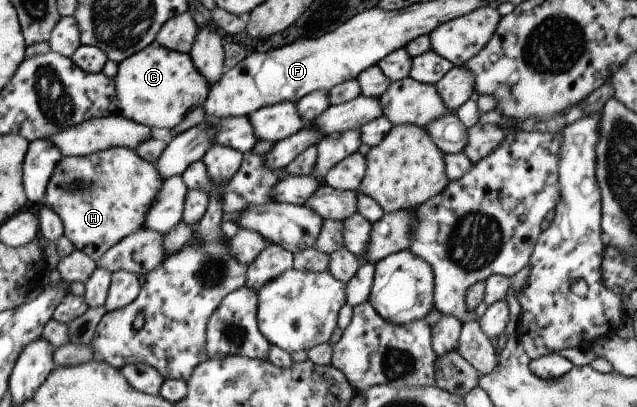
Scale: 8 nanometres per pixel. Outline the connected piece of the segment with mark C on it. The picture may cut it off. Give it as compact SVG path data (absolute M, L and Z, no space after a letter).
M155 44L122 60L114 75L115 113L149 128L173 128L191 109L208 98L208 80L193 66L188 53Z

